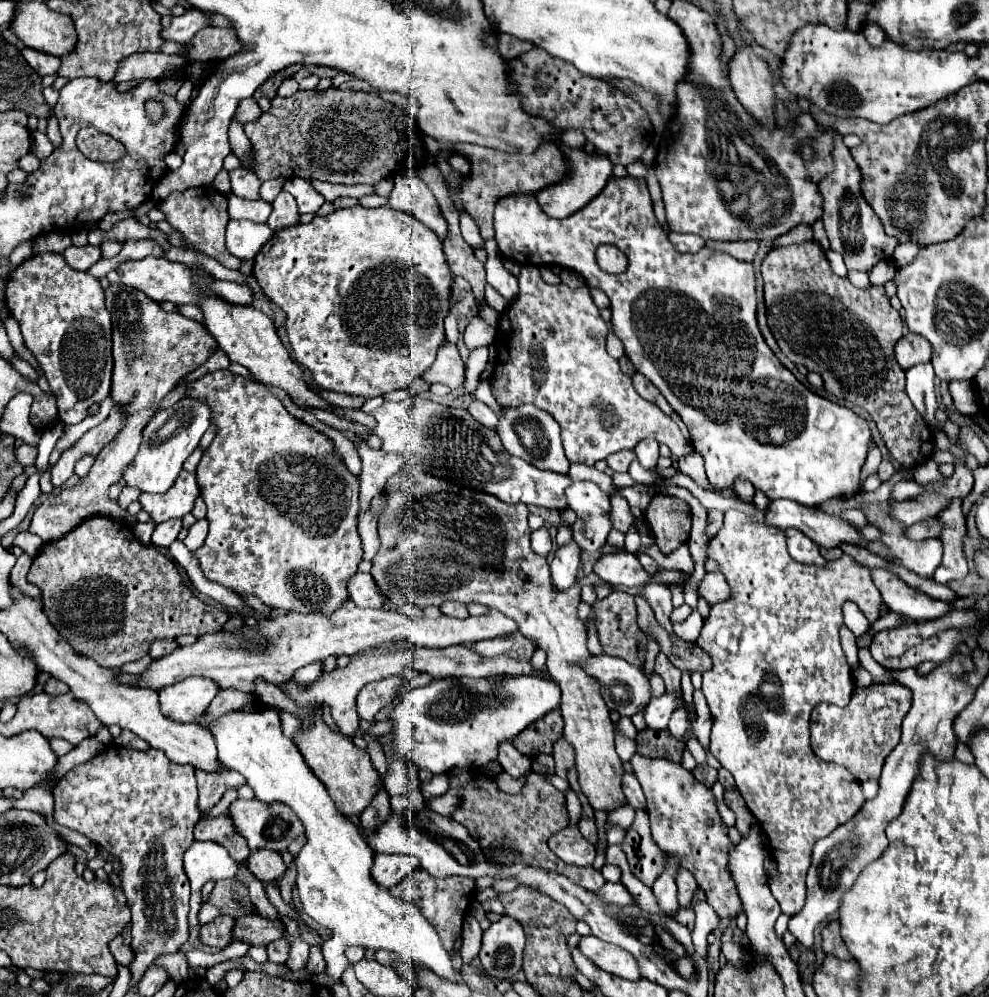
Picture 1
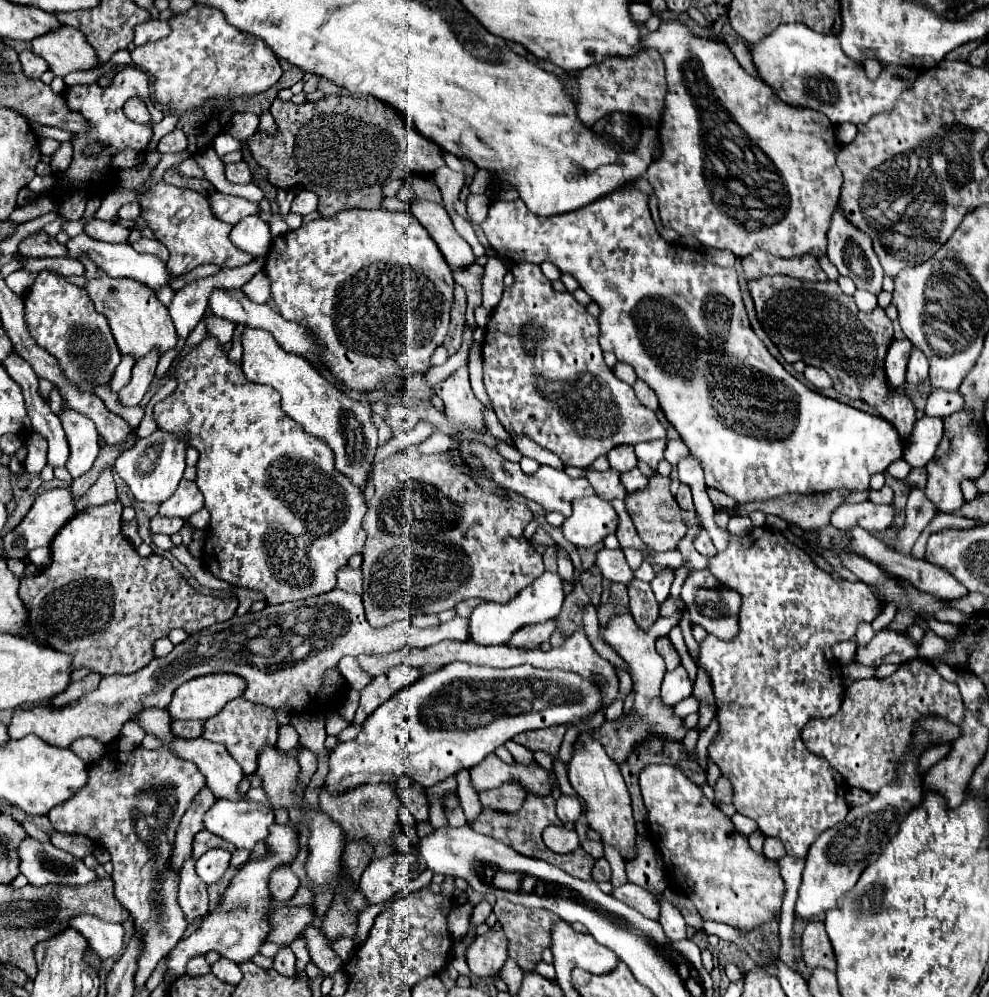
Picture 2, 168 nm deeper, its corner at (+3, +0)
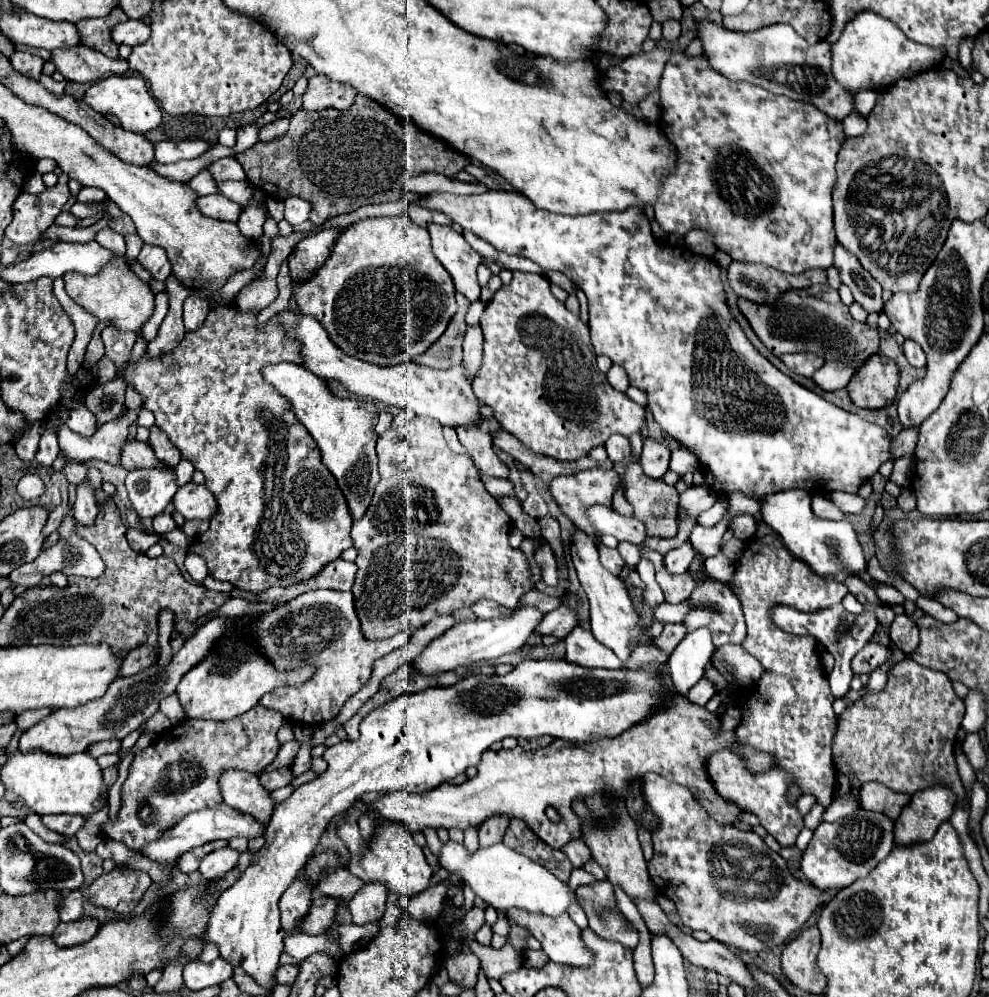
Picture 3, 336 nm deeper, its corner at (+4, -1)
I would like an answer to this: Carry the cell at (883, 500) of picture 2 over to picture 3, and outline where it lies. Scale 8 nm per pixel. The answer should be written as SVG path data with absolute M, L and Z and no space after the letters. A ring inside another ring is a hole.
M835 492L829 498L845 514L859 514L865 508L865 504L867 504L867 500L863 500L861 496L857 496L857 494L845 494L845 492Z

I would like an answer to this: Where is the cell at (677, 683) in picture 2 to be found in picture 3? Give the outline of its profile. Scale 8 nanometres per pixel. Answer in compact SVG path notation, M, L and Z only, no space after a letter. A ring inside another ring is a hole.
M709 628L689 632L673 650L667 668L679 694L687 694L687 690L693 688L695 682L705 674L705 666L709 664L713 650L715 646L709 636Z

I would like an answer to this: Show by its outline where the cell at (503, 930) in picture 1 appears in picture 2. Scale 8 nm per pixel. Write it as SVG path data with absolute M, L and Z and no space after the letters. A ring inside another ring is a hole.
M490 929L484 935L478 935L470 945L468 967L476 977L498 979L500 971L508 959L508 939L502 929Z

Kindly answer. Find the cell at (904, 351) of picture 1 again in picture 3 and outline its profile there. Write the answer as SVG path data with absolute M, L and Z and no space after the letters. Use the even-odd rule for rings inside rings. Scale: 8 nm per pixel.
M873 354L851 378L847 392L857 408L879 410L893 404L899 384L899 370L895 362Z

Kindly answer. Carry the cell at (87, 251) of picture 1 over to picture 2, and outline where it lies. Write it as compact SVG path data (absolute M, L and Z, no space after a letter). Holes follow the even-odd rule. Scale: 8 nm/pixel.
M42 231L26 237L20 243L18 249L20 249L20 255L24 255L24 257L38 257L38 259L44 259L44 257L68 257L68 247L60 245L56 239L48 237Z

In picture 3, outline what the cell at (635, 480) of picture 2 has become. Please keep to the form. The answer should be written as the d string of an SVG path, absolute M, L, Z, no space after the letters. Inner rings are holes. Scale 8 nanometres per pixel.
M619 488L617 494L613 496L613 508L615 508L617 512L621 512L623 516L633 516L633 508L631 508L631 504L623 498L623 488Z

